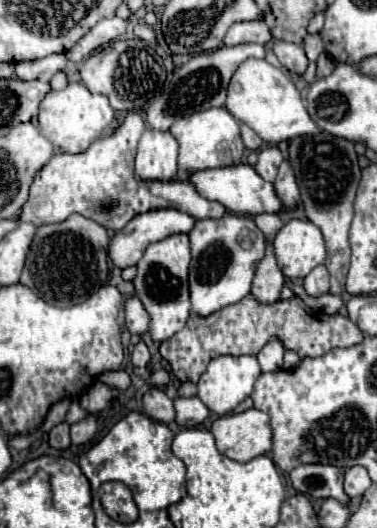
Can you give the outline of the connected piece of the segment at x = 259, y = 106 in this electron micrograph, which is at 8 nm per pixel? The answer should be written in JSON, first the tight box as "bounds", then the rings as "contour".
{"bounds":[227,59,319,145],"contour":[[[247,59],[239,65],[227,89],[227,109],[235,119],[247,123],[267,143],[277,145],[299,135],[319,133],[319,127],[309,117],[293,81],[265,59]]]}

